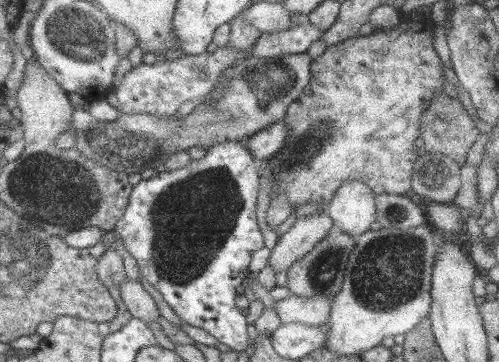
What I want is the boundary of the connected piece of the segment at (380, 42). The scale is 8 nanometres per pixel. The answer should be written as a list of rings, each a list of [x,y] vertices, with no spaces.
[[[409,23],[400,27],[400,29],[390,28],[385,31],[373,31],[370,35],[361,35],[345,39],[333,46],[327,46],[324,53],[312,60],[312,81],[309,83],[312,90],[312,96],[304,96],[297,99],[288,111],[285,124],[290,130],[290,139],[286,145],[274,156],[271,157],[271,169],[277,175],[277,186],[273,189],[273,197],[276,198],[283,191],[289,195],[292,205],[298,209],[301,205],[307,203],[330,204],[333,201],[335,193],[339,191],[348,181],[363,181],[375,193],[394,195],[412,194],[411,183],[414,173],[414,161],[418,157],[418,146],[420,144],[420,124],[424,112],[429,108],[433,95],[436,91],[444,89],[444,71],[436,49],[434,48],[434,33],[432,29],[421,29],[416,23]]]

